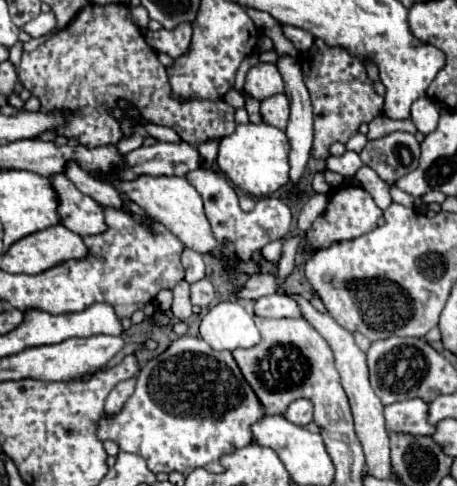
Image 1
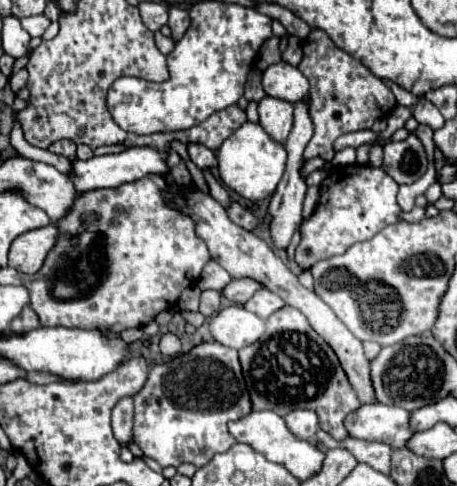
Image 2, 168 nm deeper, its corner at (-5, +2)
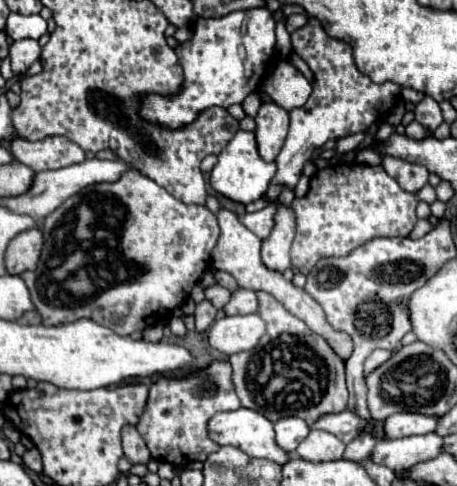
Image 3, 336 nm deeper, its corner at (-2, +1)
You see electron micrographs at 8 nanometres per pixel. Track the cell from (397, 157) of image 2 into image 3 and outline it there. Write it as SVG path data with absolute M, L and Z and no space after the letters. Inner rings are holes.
M384 155L382 157L382 169L398 181L398 185L408 191L408 193L416 193L420 191L426 183L428 183L428 171L426 167L418 165L418 163L408 163L400 157L392 157L392 155Z

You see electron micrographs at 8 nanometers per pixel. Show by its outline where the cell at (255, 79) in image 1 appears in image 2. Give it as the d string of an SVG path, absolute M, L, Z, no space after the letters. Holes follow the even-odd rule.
M279 62L263 72L263 90L273 98L297 104L307 100L309 80L299 72L299 68L287 62Z

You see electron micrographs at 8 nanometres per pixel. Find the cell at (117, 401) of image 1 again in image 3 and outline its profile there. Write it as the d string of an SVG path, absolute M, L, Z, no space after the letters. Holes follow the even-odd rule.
M124 425L122 447L124 447L124 455L130 459L130 463L148 463L150 461L150 453L146 449L146 443L138 435L134 425Z

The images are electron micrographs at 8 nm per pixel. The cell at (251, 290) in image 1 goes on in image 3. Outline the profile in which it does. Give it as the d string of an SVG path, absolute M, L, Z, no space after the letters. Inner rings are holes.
M212 285L206 289L206 299L212 301L214 307L218 307L218 309L222 309L230 301L230 297L232 297L232 291L228 291L220 285Z

